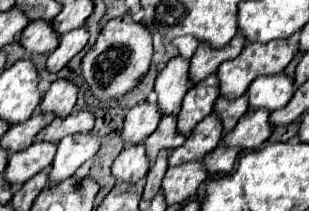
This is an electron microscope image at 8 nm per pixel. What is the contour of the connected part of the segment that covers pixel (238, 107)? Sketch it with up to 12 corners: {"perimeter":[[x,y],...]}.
{"perimeter":[[246,95],[218,97],[214,111],[222,117],[224,131],[232,131],[246,113]]}

